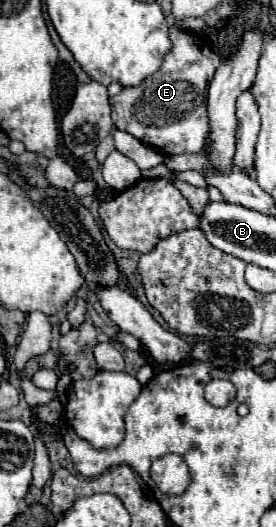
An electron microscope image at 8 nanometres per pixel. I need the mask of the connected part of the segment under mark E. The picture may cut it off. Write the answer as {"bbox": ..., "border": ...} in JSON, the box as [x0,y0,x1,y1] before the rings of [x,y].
{"bbox":[110,27,220,155],"border":[[[170,27],[168,35],[172,49],[164,55],[160,69],[140,85],[124,87],[116,97],[110,97],[110,103],[116,105],[116,127],[130,131],[130,135],[164,155],[200,153],[208,135],[206,91],[216,67],[220,67],[220,57],[194,33]]]}

